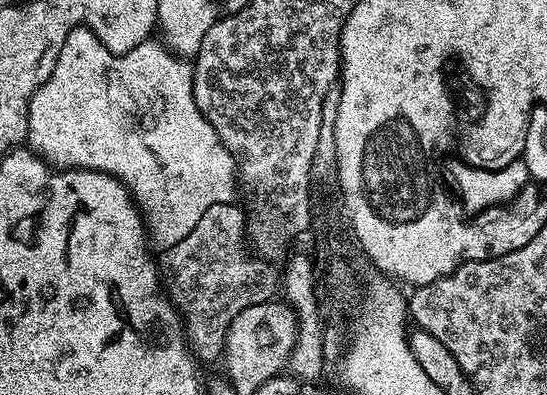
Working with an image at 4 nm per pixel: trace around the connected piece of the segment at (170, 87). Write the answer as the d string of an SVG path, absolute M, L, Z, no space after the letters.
M89 28L69 31L53 75L31 97L26 144L56 169L101 171L126 185L143 214L150 244L160 251L171 249L198 228L207 206L236 204L235 192L241 189L233 155L195 102L192 62L176 57L159 39L142 41L128 53L114 53Z

